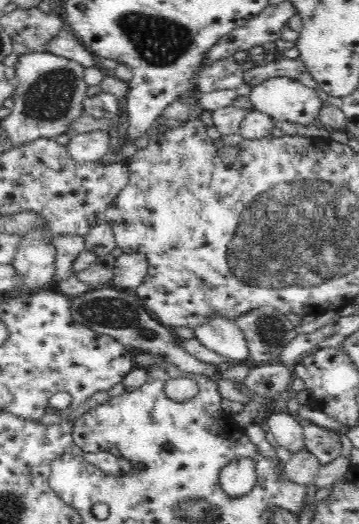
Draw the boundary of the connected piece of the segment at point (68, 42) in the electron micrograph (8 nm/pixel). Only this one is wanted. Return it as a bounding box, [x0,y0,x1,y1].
[45,27,98,68]

